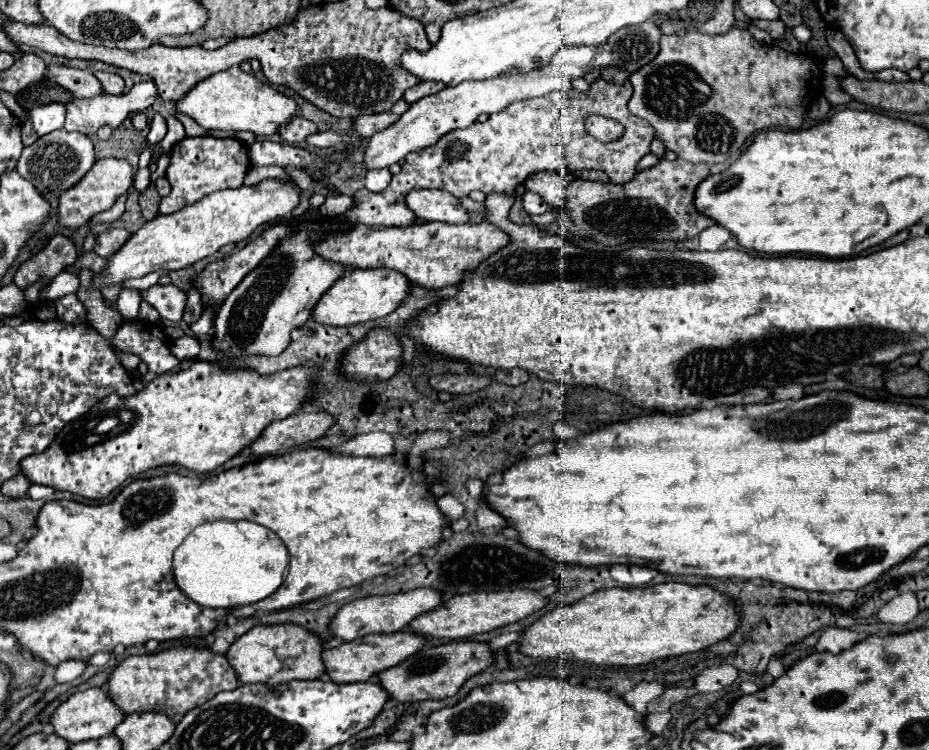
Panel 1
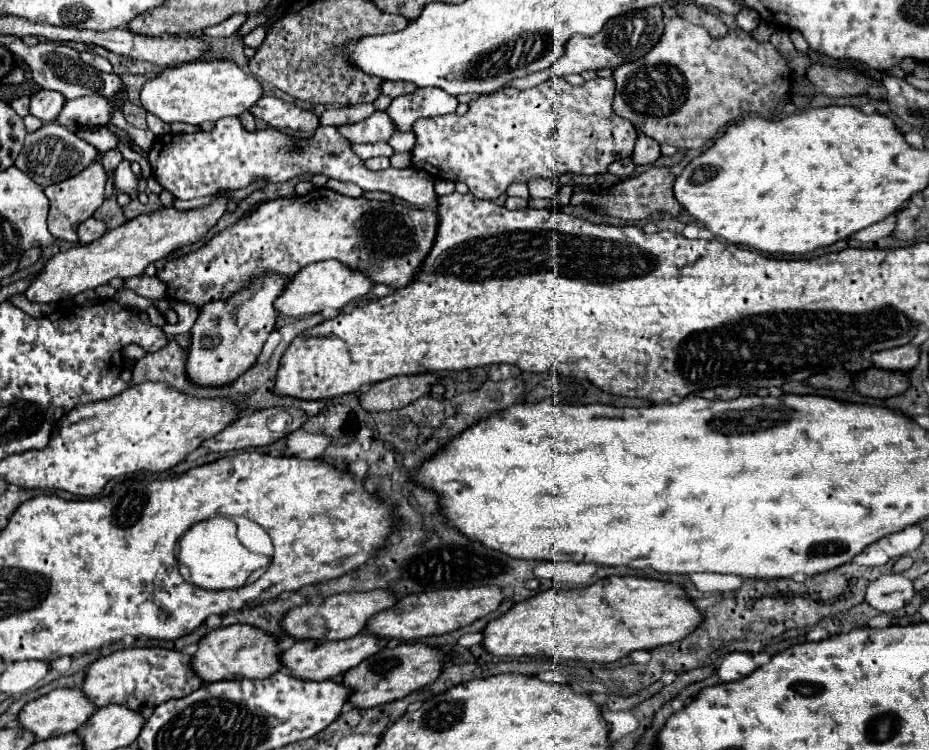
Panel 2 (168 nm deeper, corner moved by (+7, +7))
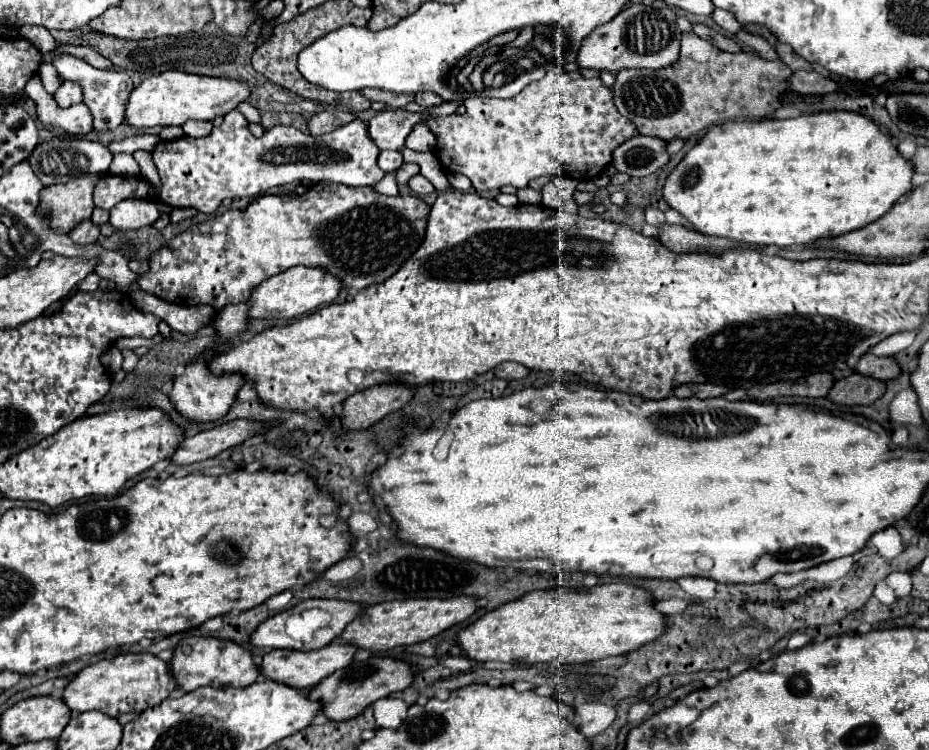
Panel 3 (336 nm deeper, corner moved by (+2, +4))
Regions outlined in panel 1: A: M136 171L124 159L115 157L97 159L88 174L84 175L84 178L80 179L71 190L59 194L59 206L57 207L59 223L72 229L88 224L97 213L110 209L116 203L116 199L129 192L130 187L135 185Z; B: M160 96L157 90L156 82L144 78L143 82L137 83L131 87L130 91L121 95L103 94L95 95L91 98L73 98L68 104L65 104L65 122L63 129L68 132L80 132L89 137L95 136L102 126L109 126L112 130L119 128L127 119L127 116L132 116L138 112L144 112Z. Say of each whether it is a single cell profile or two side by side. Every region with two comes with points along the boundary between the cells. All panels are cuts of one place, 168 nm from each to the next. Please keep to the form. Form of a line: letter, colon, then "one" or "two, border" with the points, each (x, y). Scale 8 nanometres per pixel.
A: one
B: one

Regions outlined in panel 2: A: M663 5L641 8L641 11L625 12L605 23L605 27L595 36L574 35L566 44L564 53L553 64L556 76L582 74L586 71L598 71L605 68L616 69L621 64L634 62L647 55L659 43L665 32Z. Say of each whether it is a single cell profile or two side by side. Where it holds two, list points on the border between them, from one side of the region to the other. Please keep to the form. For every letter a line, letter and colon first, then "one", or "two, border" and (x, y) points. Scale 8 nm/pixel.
A: one

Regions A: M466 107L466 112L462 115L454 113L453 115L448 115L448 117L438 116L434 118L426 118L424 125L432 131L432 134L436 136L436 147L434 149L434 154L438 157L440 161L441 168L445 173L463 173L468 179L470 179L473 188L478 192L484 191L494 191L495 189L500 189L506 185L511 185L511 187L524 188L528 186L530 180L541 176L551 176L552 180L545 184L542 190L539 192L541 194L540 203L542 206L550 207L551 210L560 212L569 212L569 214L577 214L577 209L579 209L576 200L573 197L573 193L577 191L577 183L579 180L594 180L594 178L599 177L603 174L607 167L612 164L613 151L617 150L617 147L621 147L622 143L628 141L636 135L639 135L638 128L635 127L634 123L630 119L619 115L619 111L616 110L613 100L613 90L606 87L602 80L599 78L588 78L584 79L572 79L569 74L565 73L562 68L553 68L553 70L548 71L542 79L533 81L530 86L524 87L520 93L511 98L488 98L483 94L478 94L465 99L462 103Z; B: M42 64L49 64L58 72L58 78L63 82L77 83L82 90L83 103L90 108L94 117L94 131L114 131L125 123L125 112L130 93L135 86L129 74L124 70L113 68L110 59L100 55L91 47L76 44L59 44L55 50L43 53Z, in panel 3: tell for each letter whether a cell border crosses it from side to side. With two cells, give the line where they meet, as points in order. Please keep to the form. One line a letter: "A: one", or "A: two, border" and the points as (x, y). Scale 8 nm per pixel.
A: two, border (552, 178), (555, 175), (565, 175), (567, 177), (575, 177), (578, 180)
B: two, border (54, 50), (70, 52), (98, 68), (112, 68)

